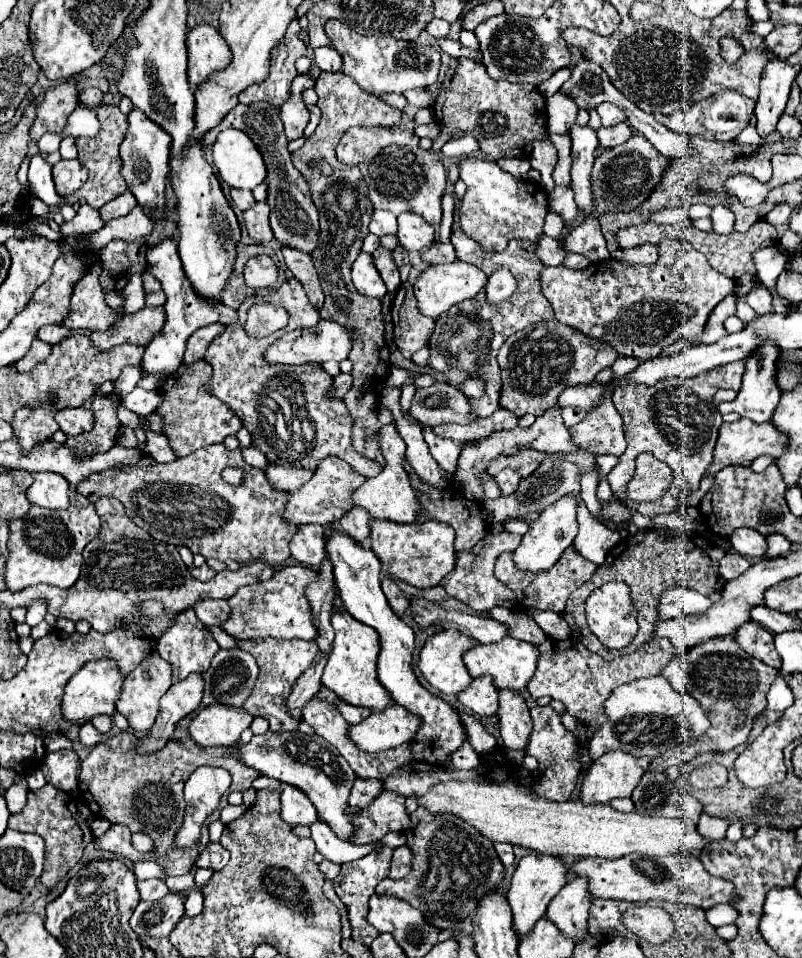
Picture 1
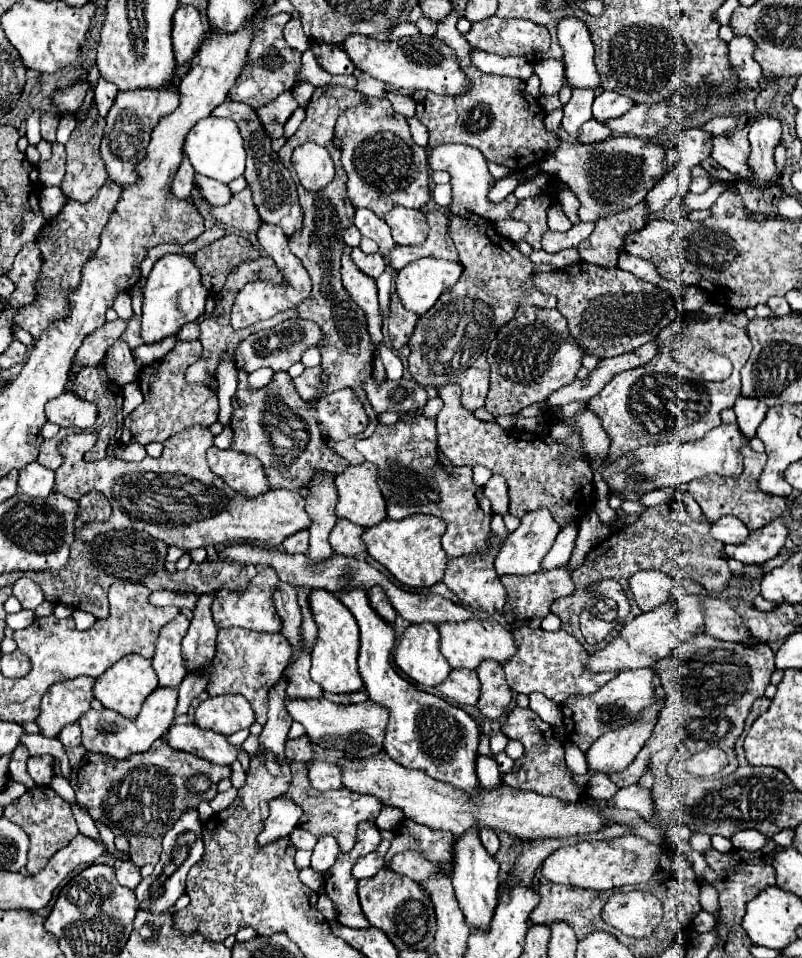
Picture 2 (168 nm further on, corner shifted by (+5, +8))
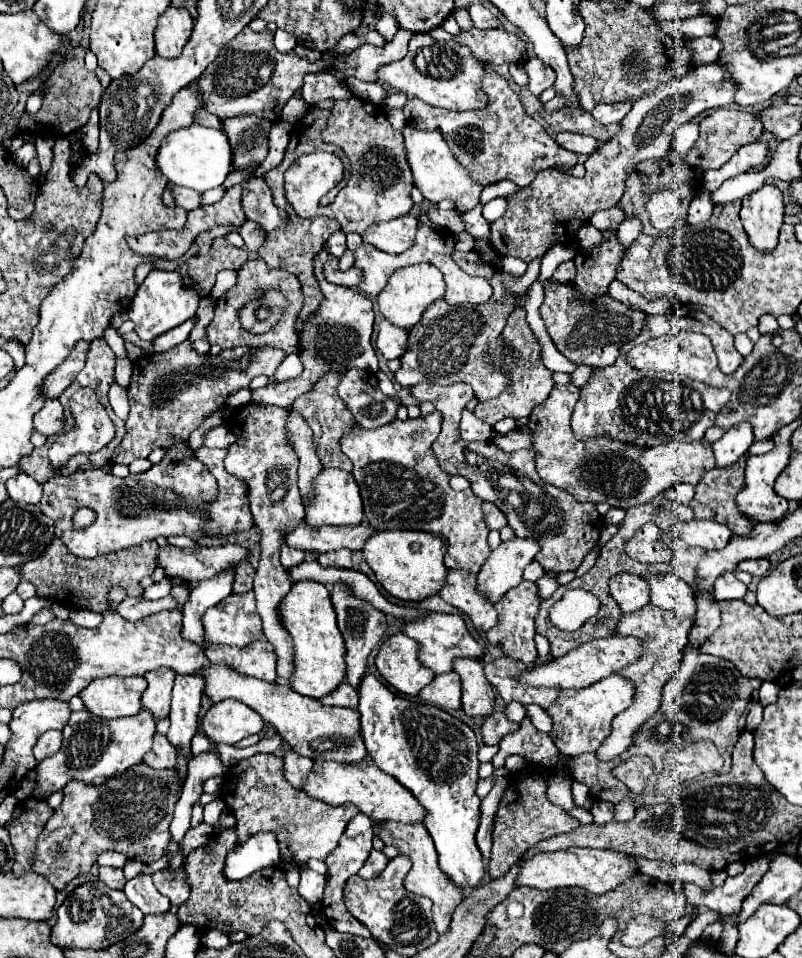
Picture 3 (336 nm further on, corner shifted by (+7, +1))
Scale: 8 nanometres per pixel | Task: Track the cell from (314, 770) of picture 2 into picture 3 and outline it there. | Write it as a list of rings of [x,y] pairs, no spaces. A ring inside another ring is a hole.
[[[297,753],[285,755],[285,779],[289,779],[293,787],[301,789],[311,771],[313,771],[313,761],[309,757],[301,757]]]

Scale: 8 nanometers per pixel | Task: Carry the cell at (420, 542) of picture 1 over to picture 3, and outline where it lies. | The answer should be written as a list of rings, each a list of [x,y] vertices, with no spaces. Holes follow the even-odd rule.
[[[379,531],[371,535],[363,547],[363,557],[367,565],[373,569],[377,581],[389,591],[393,597],[403,601],[421,601],[441,591],[447,575],[447,567],[443,565],[445,555],[445,539],[425,533],[425,531]]]

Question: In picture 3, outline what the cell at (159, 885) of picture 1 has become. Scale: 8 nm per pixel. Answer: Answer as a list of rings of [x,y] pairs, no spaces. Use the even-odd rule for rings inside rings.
[[[99,867],[99,879],[111,887],[111,889],[123,889],[127,879],[123,875],[123,869],[115,869],[115,867]]]

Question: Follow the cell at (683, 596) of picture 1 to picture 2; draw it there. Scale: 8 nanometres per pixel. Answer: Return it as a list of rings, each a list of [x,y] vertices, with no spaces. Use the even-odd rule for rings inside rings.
[[[657,570],[635,572],[635,576],[629,578],[629,590],[633,592],[635,602],[643,612],[655,610],[657,606],[665,604],[673,586],[675,580]]]

